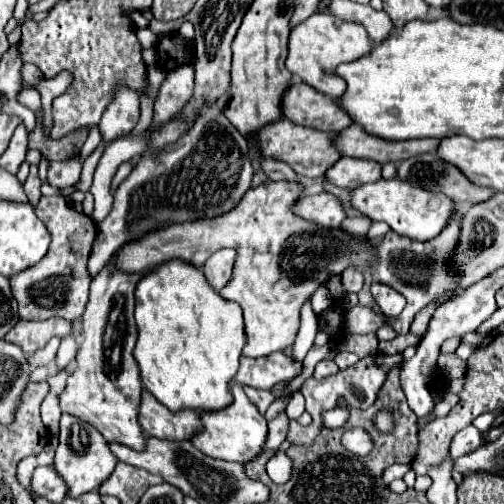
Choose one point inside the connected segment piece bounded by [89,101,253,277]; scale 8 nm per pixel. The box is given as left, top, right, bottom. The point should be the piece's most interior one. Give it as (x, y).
(207, 170)

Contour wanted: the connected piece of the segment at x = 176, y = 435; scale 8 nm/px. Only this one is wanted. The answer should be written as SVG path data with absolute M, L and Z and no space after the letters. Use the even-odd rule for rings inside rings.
M143 391L141 397L139 423L147 435L167 441L191 441L193 435L203 431L201 417L195 415L195 411L175 415L167 411L167 407L159 407L159 401L149 391Z

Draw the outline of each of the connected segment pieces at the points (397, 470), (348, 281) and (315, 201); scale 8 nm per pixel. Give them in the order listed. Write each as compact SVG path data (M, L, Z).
M391 465L383 471L383 483L391 483L393 479L401 479L409 471L409 465Z
M349 267L345 273L343 273L343 289L345 289L345 295L347 293L359 293L363 289L363 275L359 271L355 271L353 267Z
M319 193L299 199L299 203L295 203L295 213L323 227L339 227L347 217L341 201L331 193Z

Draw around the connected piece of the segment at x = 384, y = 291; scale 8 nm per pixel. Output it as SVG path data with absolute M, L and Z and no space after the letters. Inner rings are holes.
M375 283L375 285L371 285L371 293L373 293L373 299L379 305L381 313L387 315L387 317L399 315L403 311L403 307L405 307L403 295L399 295L395 289L391 289L387 285Z

